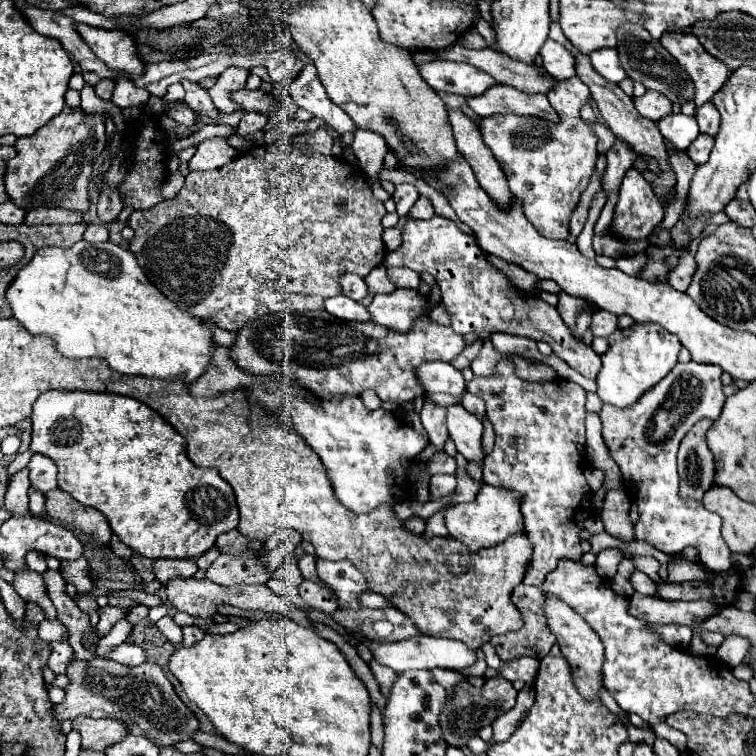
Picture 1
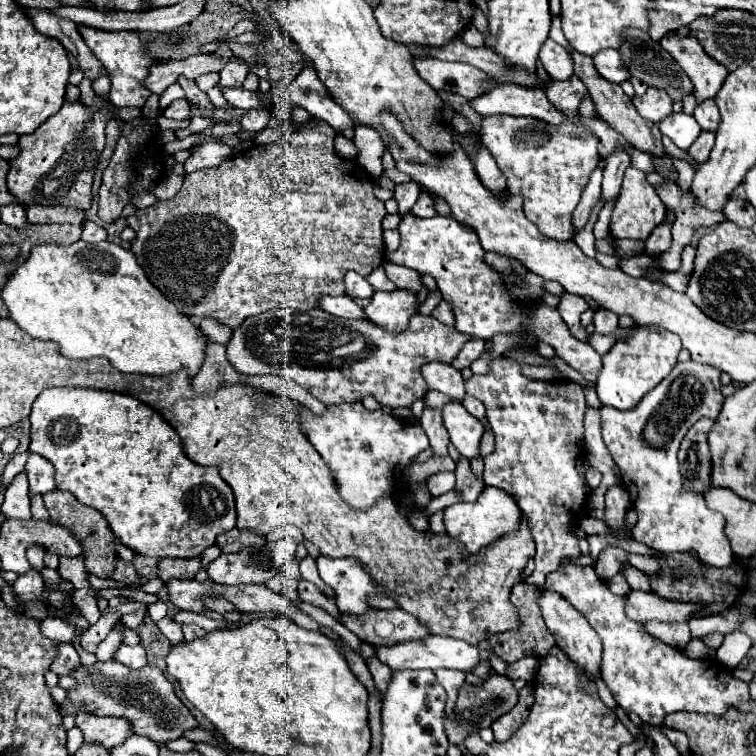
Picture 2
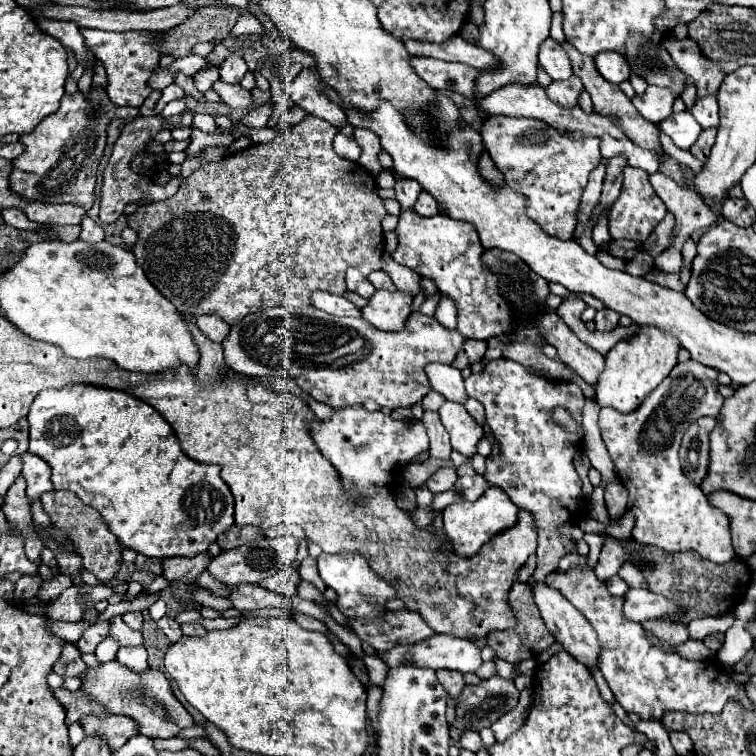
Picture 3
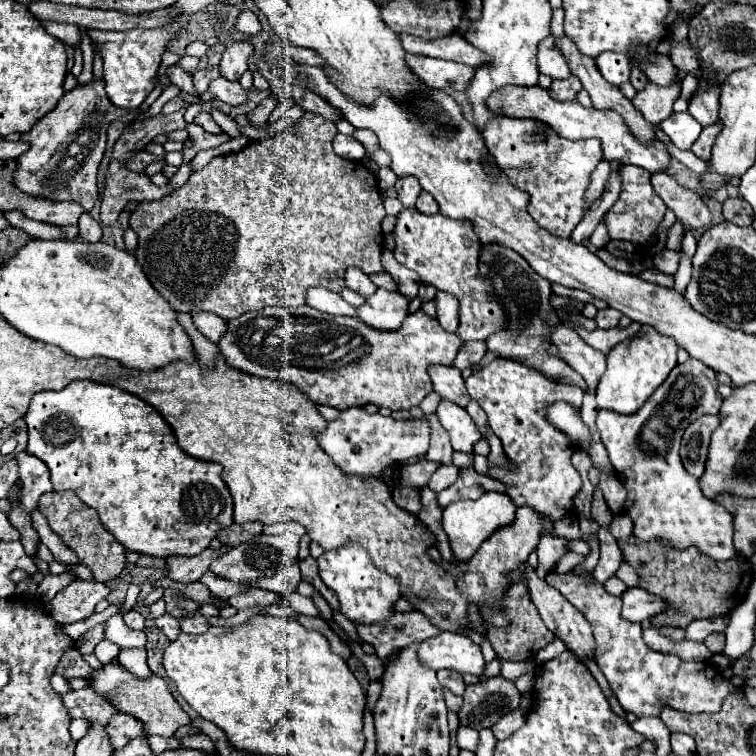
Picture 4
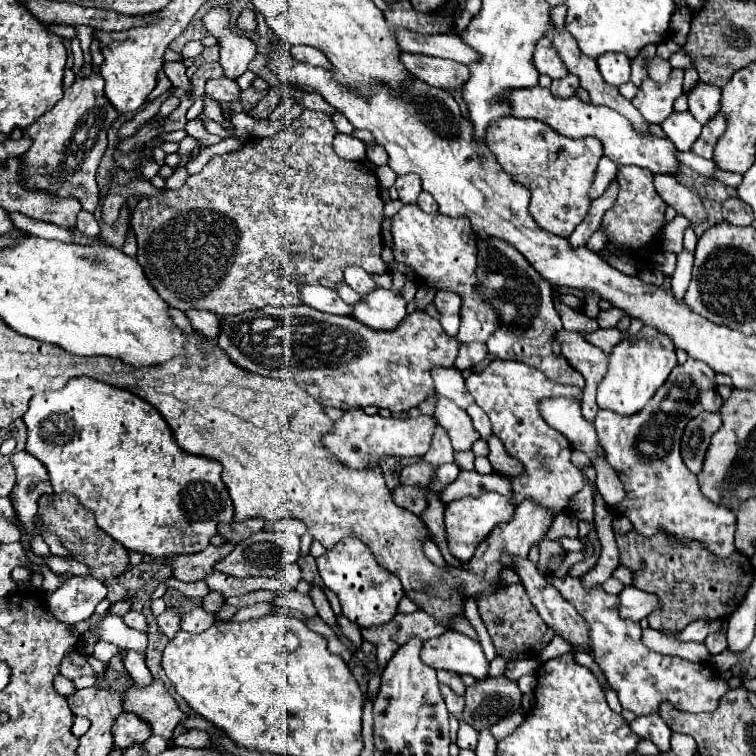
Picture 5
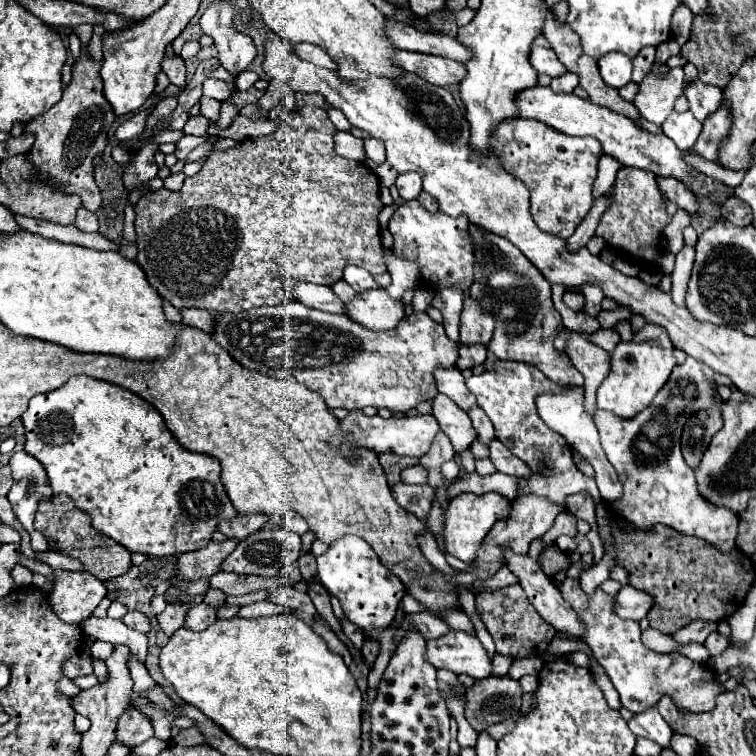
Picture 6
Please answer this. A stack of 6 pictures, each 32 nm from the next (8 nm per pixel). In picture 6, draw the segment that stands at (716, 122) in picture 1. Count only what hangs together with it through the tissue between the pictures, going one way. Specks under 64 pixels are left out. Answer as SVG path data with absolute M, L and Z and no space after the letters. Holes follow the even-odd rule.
M700 80L688 84L684 88L684 96L688 98L690 112L700 122L704 122L704 118L708 118L708 114L712 114L712 110L716 110L716 106L720 106L722 102L722 90L716 86L708 86Z

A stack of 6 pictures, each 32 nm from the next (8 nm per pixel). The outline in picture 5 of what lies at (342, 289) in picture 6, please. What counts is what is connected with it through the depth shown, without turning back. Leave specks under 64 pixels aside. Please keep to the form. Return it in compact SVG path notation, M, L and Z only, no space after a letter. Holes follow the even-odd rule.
M345 282L338 284L336 292L338 292L338 295L342 298L342 300L344 300L344 302L350 305L354 305L362 299L362 297L352 290L352 288L350 288Z

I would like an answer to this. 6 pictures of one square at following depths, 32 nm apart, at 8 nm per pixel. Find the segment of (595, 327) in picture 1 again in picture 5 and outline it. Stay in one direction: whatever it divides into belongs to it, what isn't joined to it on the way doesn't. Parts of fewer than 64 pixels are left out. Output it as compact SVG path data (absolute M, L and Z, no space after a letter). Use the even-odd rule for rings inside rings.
M610 308L610 310L602 310L596 320L598 320L600 328L614 328L620 322L620 318L624 318L624 316L626 316L624 312L620 312L616 308Z

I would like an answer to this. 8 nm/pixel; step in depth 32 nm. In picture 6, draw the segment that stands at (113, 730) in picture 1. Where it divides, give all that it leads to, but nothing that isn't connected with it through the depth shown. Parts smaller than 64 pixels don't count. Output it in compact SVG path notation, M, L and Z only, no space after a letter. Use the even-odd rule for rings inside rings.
M130 708L120 716L118 726L116 726L116 742L128 748L134 748L152 736L154 736L152 720L140 710Z

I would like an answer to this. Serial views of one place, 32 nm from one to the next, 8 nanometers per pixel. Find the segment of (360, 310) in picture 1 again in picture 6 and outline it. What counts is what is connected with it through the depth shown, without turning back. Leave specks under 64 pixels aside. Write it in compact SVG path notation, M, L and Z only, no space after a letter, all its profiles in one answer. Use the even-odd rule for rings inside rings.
M290 280L296 298L322 312L332 312L332 314L344 314L344 302L334 294L332 288L320 286L320 284L308 284L308 282L298 282Z

